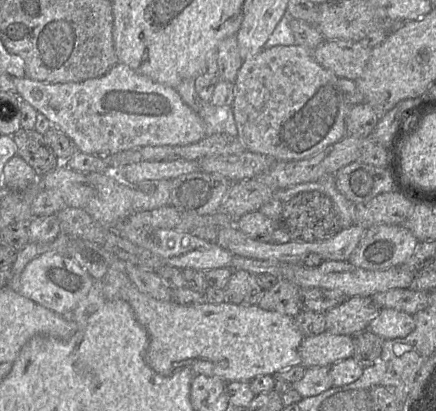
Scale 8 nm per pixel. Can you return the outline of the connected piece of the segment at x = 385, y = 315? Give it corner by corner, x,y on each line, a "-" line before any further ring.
381,308
368,329
382,339
404,338
415,328
414,316
393,308

